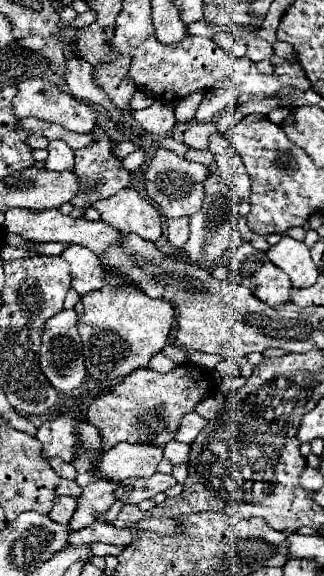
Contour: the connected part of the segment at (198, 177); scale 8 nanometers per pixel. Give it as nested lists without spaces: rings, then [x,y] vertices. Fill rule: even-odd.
[[[160,148],[146,168],[144,188],[146,188],[146,194],[154,200],[154,204],[162,210],[166,218],[182,218],[182,216],[190,218],[192,214],[196,214],[202,208],[204,182],[208,180],[208,176],[210,176],[208,166],[186,162],[184,158],[176,156],[174,152]]]

